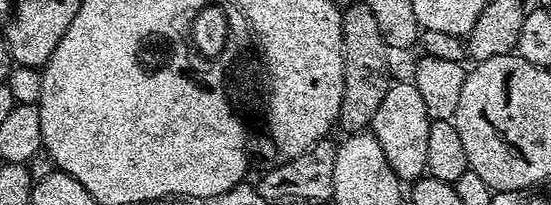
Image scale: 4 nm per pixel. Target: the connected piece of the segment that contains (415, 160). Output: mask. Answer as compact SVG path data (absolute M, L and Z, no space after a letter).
M396 80L385 91L385 99L377 107L377 115L373 115L369 131L381 143L381 151L385 151L385 159L389 159L389 167L399 176L400 182L414 183L427 173L429 159L429 127L432 119L429 111L425 111L425 103L421 99L421 91L417 91L414 80Z

